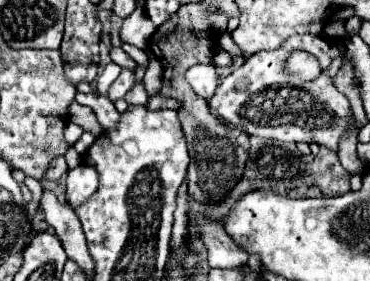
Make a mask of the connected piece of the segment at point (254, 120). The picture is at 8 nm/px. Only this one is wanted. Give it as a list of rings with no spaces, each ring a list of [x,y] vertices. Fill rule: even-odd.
[[[294,35],[280,49],[260,51],[250,55],[242,67],[230,73],[216,89],[216,95],[208,101],[210,111],[226,125],[246,131],[248,135],[258,135],[276,141],[304,141],[318,143],[332,151],[338,151],[340,139],[354,121],[350,101],[334,87],[332,77],[326,73],[330,63],[340,57],[340,39],[330,39],[322,35]],[[294,51],[306,51],[318,57],[322,73],[312,81],[302,81],[300,77],[286,71],[288,57]]]

